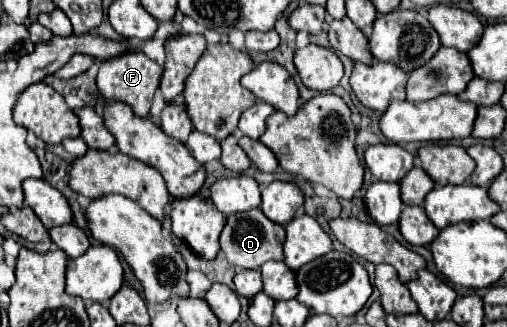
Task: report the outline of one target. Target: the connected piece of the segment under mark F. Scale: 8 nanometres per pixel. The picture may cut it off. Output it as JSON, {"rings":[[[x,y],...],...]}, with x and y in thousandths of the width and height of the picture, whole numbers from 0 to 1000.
{"rings":[[[249,159],[241,171],[201,190],[193,239],[189,239],[189,263],[193,263],[193,281],[201,300],[245,312],[260,330],[260,343],[268,355],[288,361],[304,281],[316,257],[316,232],[320,232],[320,202],[312,202],[304,183],[296,183],[284,159]]]}

